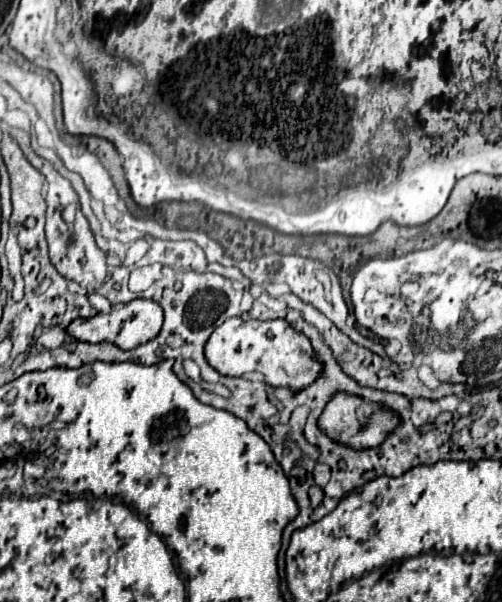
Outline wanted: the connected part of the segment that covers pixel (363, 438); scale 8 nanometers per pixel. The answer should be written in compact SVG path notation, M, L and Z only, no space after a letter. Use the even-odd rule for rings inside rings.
M338 391L330 397L330 401L326 403L322 415L318 417L318 427L336 443L340 445L346 445L354 451L362 451L362 449L374 449L378 447L400 423L400 417L394 409L388 409L388 407L380 407L380 405L374 405L372 409L372 415L362 423L358 417L356 417L356 409L362 405L362 397L358 395L350 395L346 391Z

